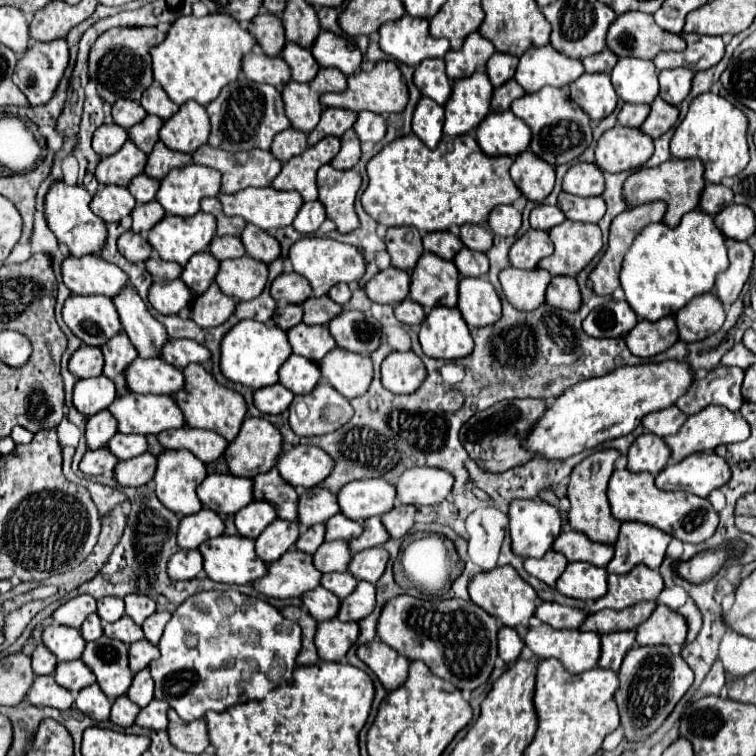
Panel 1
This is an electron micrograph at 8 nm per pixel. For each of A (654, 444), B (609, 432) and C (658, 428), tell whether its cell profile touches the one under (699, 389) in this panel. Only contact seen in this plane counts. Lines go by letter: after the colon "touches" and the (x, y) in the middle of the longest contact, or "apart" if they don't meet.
A: apart
B: touches (685, 392)
C: touches (681, 410)

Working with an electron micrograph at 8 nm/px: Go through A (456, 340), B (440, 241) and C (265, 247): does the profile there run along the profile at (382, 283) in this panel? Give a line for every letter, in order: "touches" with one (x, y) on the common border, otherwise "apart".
A: apart
B: apart
C: apart

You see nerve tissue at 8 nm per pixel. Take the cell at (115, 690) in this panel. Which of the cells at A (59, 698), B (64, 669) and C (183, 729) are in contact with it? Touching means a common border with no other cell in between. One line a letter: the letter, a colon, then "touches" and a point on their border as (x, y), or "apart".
A: apart
B: touches (89, 668)
C: apart

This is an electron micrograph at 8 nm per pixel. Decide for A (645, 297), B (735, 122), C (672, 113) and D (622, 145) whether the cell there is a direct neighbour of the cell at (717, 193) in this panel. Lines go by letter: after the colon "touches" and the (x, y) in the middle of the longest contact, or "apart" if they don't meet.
A: touches (705, 212)
B: touches (714, 182)
C: apart
D: apart

